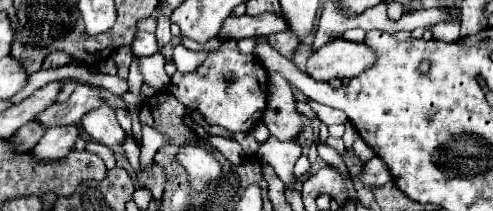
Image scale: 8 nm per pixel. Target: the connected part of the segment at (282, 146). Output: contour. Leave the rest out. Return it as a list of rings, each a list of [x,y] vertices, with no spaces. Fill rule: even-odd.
[[[272,136],[256,152],[256,158],[262,164],[270,164],[276,170],[276,174],[284,180],[284,186],[288,190],[292,190],[296,184],[294,164],[300,156],[302,156],[302,144],[298,142],[298,136],[290,140],[278,140]]]

